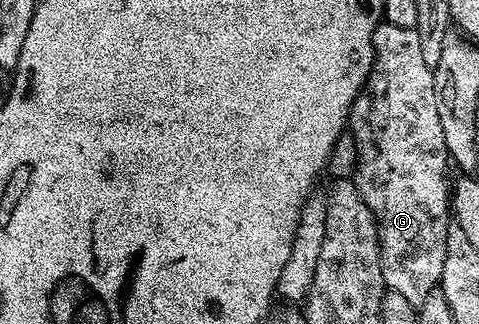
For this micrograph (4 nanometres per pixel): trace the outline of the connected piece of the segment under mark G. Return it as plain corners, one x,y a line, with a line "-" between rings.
382,21
376,28
372,38
374,45
374,63
370,69
368,80
364,88
356,96
356,100
350,109
348,119
349,133
353,134
358,149
358,169
356,171
356,181
358,191
368,204
368,208
374,214
374,219
378,222
378,239
382,241
382,275
386,281
387,291
399,294
401,301
415,308
421,308
424,300
428,300
430,294
439,289
442,273
444,272
444,252
448,249
448,228
452,221
452,209
450,207
450,198
452,195
452,186
448,181
446,183
446,162
448,166
448,155
446,145
444,144
444,131
440,128
440,112
436,112
436,88
434,87
434,71
424,60
424,55
420,53
420,36
415,28
397,27
388,21

